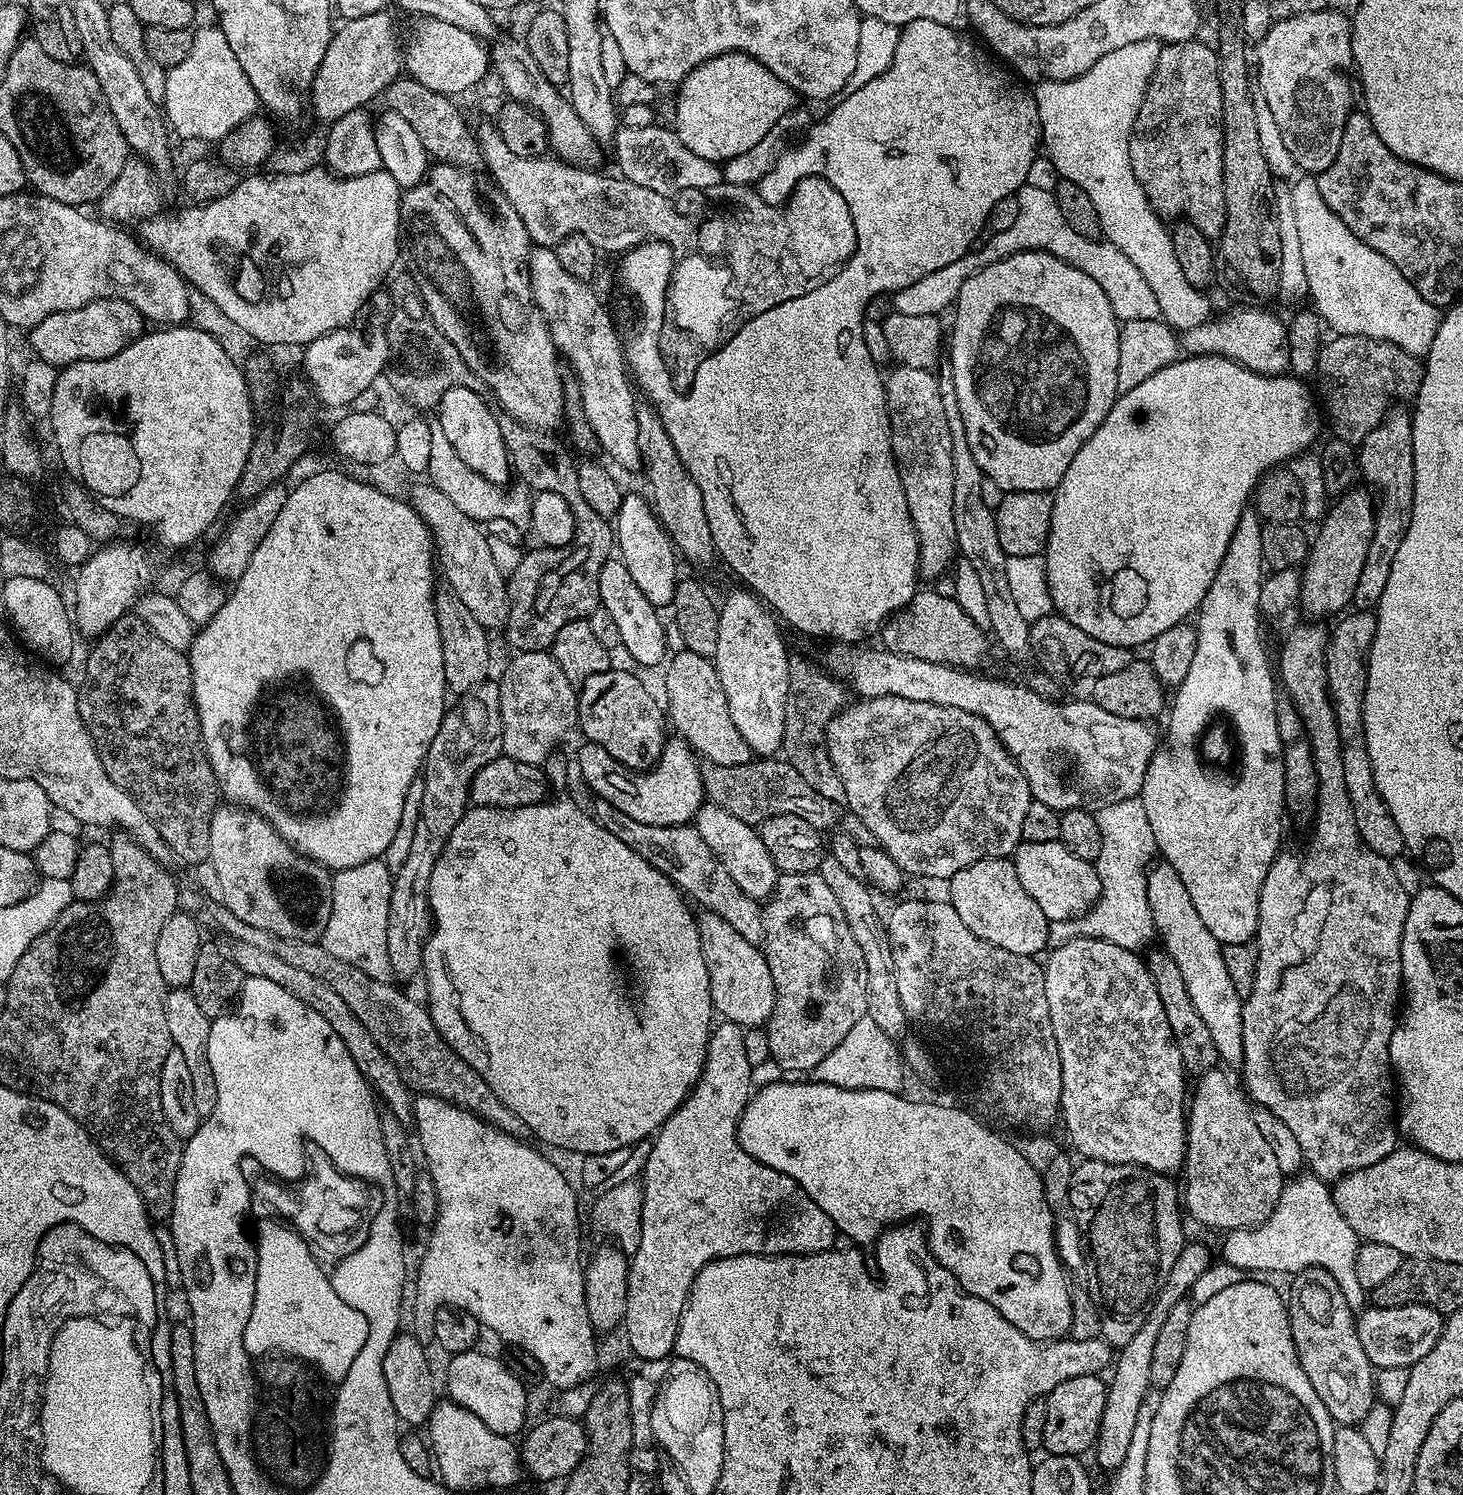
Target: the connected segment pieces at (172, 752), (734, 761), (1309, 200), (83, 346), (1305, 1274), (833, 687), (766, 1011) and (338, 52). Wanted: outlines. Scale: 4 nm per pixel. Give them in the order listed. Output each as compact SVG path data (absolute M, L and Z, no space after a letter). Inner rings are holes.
M134 614L125 615L124 619L111 624L101 636L95 637L93 644L96 645L93 646L92 653L88 656L88 665L84 668L85 674L88 675L88 689L85 692L81 691L78 699L82 722L98 750L98 758L102 758L102 766L106 770L106 774L110 774L110 778L116 785L131 794L134 802L142 810L142 814L146 814L146 818L150 818L150 822L166 842L168 851L173 857L177 856L178 859L185 860L189 866L207 861L210 854L210 822L218 807L218 801L216 801L216 796L218 800L218 781L204 754L200 739L200 719L196 713L196 702L192 697L192 671L188 665L187 655L174 650L174 646L162 642L162 638L158 638L158 634L154 634L154 630L150 630L150 626L146 626L146 622L142 622Z
M680 650L680 653L676 657L667 661L666 667L663 669L664 672L664 696L668 699L666 703L666 716L672 724L676 727L675 735L689 744L692 747L693 752L696 753L697 757L703 758L709 764L717 764L718 766L742 766L743 764L751 764L754 759L754 753L750 750L750 746L746 746L746 738L742 738L742 734L738 734L738 726L734 726L734 718L730 718L730 702L726 702L726 690L722 690L722 678L718 678L718 670L716 669L715 663L709 657L703 656L702 654L694 654L687 650Z
M1304 174L1291 185L1295 224L1298 225L1299 245L1302 246L1303 269L1308 283L1307 295L1312 298L1321 321L1342 335L1364 335L1385 340L1400 347L1406 354L1427 357L1438 334L1441 309L1426 302L1406 279L1378 250L1366 246L1326 206L1316 185L1316 176Z
M95 300L86 306L78 306L78 310L66 310L58 314L50 314L42 318L35 328L31 329L32 348L35 359L44 360L47 364L63 366L73 364L76 360L105 360L114 354L118 354L126 345L131 344L133 340L142 335L142 317L130 302L125 300Z
M1304 1268L1291 1280L1286 1303L1299 1364L1335 1423L1354 1426L1376 1402L1375 1373L1358 1339L1354 1309L1329 1271Z
M789 655L786 730L782 756L790 766L794 766L794 770L798 770L798 774L802 774L802 778L806 778L806 783L823 800L829 800L830 803L840 806L844 804L846 790L842 790L842 778L838 778L838 770L834 770L830 762L828 723L841 708L845 707L845 685L825 671L817 661L816 664L804 656Z
M707 910L699 913L696 925L702 942L702 958L706 962L706 974L710 978L710 994L713 1009L723 1019L741 1028L758 1028L767 1025L774 1010L774 978L770 978L770 966L763 951L757 945L746 942L726 918Z
M385 10L366 14L366 18L354 18L343 21L333 31L326 50L325 57L322 58L321 65L318 66L317 74L313 78L310 89L310 108L320 120L325 120L325 125L332 125L335 120L342 118L351 112L361 111L372 99L379 97L384 91L395 82L402 72L402 48L396 45L396 20L391 16L391 11Z

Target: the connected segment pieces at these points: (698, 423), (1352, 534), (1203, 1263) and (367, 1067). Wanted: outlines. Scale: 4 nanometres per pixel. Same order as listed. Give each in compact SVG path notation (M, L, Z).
M915 20L903 25L899 29L897 49L894 50L889 68L866 83L866 86L862 86L855 96L846 98L841 105L829 107L828 113L809 127L803 140L808 143L810 156L798 164L792 178L774 180L768 189L775 194L792 188L792 184L796 184L800 176L808 176L808 172L828 176L828 180L832 180L832 184L840 188L844 200L848 200L852 216L856 216L856 228L860 228L860 252L856 252L856 260L848 264L848 272L838 287L813 293L813 296L803 296L803 299L796 298L792 304L784 304L784 308L767 312L766 317L761 320L752 320L752 324L744 328L743 334L737 336L724 355L714 358L696 376L696 392L688 396L688 400L680 400L680 396L675 394L668 396L666 384L658 390L654 380L656 374L648 368L658 358L656 352L648 354L648 344L644 342L650 336L652 320L656 318L652 304L663 301L664 280L668 277L668 267L674 263L673 245L652 238L648 240L649 244L640 244L637 248L630 249L620 260L620 280L624 283L625 290L636 299L636 308L640 311L639 328L628 342L626 340L630 372L639 391L648 395L648 400L652 403L649 405L658 414L666 434L670 436L680 464L688 471L688 476L694 478L702 494L702 506L706 510L706 522L710 522L710 534L717 557L721 561L724 559L729 570L744 583L741 585L755 592L785 625L788 623L790 627L797 628L808 636L829 636L827 639L832 642L860 642L863 641L860 640L863 636L870 635L872 631L873 635L892 613L900 611L905 604L912 601L918 591L916 580L918 581L920 571L920 543L916 537L914 522L910 518L910 510L906 506L906 490L902 490L902 478L898 474L896 459L892 453L892 427L884 389L886 380L882 372L880 376L876 369L872 352L864 341L864 311L875 296L880 296L883 292L891 294L902 290L910 286L910 282L918 282L918 278L931 274L933 270L942 270L942 266L949 262L958 262L958 258L965 256L981 239L980 231L985 231L990 210L994 210L994 202L998 202L998 198L1015 194L1025 183L1030 164L1037 158L1042 144L1035 95L1029 89L1027 92L1024 89L1027 87L1013 79L1007 71L1000 72L1001 65L995 59L984 64L983 54L966 37L952 31L956 30L949 25L929 20Z
M1360 487L1349 488L1337 499L1340 501L1336 505L1333 503L1325 511L1318 524L1320 529L1316 536L1314 532L1311 537L1308 558L1302 568L1303 588L1298 603L1300 608L1304 607L1312 615L1309 617L1335 617L1352 604L1358 574L1362 574L1362 562L1366 562L1366 550L1370 550L1370 542L1374 538L1377 510L1373 493L1371 496L1367 487Z
M1185 1243L1184 1249L1178 1254L1178 1262L1174 1262L1170 1274L1166 1274L1166 1282L1162 1282L1158 1290L1156 1301L1152 1304L1148 1320L1142 1324L1142 1330L1138 1330L1138 1334L1134 1334L1134 1338L1119 1349L1114 1360L1116 1373L1113 1374L1112 1381L1109 1379L1106 1384L1108 1393L1100 1419L1100 1433L1096 1435L1094 1445L1096 1464L1100 1468L1105 1468L1105 1473L1111 1474L1118 1466L1122 1466L1122 1458L1126 1458L1126 1449L1130 1446L1131 1435L1134 1434L1134 1422L1138 1420L1138 1410L1149 1399L1148 1392L1150 1393L1152 1388L1150 1358L1154 1354L1154 1342L1158 1339L1158 1326L1166 1322L1166 1314L1170 1314L1172 1307L1187 1297L1184 1295L1207 1274L1211 1264L1212 1252L1206 1245Z
M237 943L235 947L231 949L232 957L234 962L238 962L245 977L265 976L270 978L270 982L278 982L278 986L282 986L285 992L297 996L302 1003L310 1006L310 1010L322 1014L322 1018L326 1018L326 1022L330 1022L330 1026L334 1026L334 1034L338 1034L338 1038L342 1038L346 1050L350 1050L350 1058L354 1058L358 1070L375 1089L383 1107L398 1120L408 1122L413 1119L414 1093L412 1089L400 1077L400 1071L394 1066L392 1059L386 1055L384 1049L378 1046L378 1042L374 1042L370 1030L366 1030L366 1026L362 1026L362 1022L358 1022L354 1010L350 1010L350 1006L346 1006L346 1001L342 997L334 994L333 988L326 986L326 982L314 978L314 974L309 974L306 970L297 970L294 966L282 962L282 958L278 958L278 954L270 954L270 950L262 950L262 946Z

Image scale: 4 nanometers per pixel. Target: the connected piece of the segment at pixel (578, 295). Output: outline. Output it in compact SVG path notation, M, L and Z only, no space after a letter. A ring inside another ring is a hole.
M533 247L526 261L528 281L532 287L532 297L538 310L544 315L544 321L552 335L552 341L561 357L568 356L570 371L578 378L582 390L582 406L586 410L586 418L590 418L590 426L594 426L594 434L598 434L600 451L609 456L620 468L640 468L642 461L638 450L638 422L636 413L637 393L630 381L630 372L626 367L626 356L622 351L622 342L616 338L616 330L606 309L600 305L596 292L585 281L568 274L558 262L555 251L551 247Z

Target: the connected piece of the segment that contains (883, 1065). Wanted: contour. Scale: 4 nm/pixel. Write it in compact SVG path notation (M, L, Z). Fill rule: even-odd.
M866 1015L850 1029L850 1034L842 1038L842 1042L827 1058L822 1058L818 1066L810 1073L817 1084L842 1086L850 1090L886 1090L903 1093L904 1072L906 1065L897 1041L882 1034L878 1022Z

